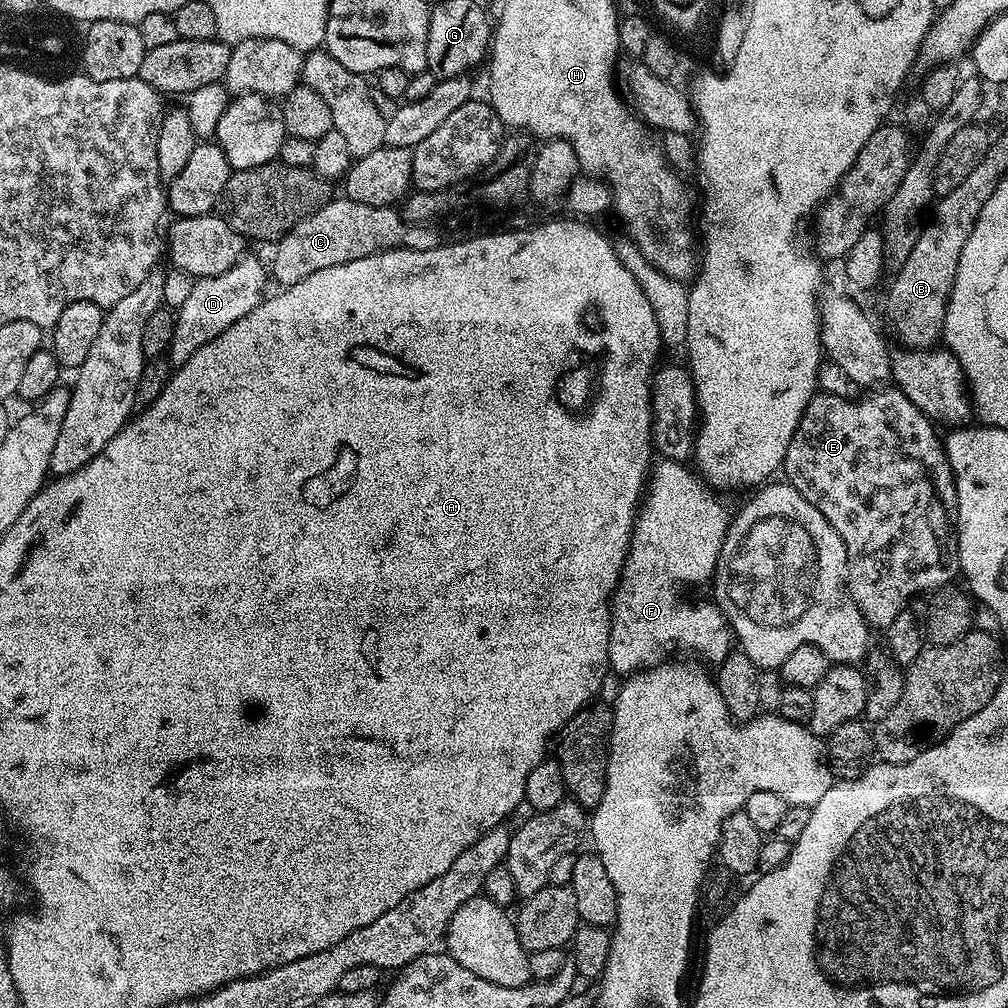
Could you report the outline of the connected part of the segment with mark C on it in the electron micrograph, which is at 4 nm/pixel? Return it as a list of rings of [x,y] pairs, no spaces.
[[[347,198],[329,199],[314,214],[299,220],[280,237],[275,245],[276,253],[270,260],[270,272],[280,286],[296,284],[318,270],[338,266],[342,262],[354,262],[375,252],[387,252],[390,248],[417,248],[430,250],[442,243],[440,232],[431,223],[409,224],[392,206],[366,206]]]

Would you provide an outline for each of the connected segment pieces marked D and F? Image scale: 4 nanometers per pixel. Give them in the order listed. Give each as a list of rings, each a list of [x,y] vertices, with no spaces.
[[[251,254],[245,255],[222,274],[197,279],[194,290],[190,290],[190,297],[186,298],[186,302],[175,313],[175,328],[168,356],[186,356],[190,359],[203,344],[218,338],[218,334],[238,322],[238,318],[250,314],[250,310],[261,304],[267,280],[270,280],[270,276],[266,271],[265,261],[263,264],[262,261],[255,260]]]
[[[661,459],[651,469],[650,483],[636,514],[628,557],[620,572],[616,591],[612,593],[610,605],[612,625],[608,666],[621,678],[642,672],[645,668],[653,668],[655,664],[665,663],[669,659],[668,652],[674,651],[676,647],[684,652],[697,652],[701,661],[709,660],[704,662],[712,666],[719,666],[734,648],[734,633],[719,604],[691,604],[686,597],[680,596],[687,588],[696,588],[707,580],[709,583],[715,577],[716,563],[730,523],[730,512],[724,509],[723,502],[716,497],[719,495],[706,486],[705,481],[688,466],[679,460]]]

